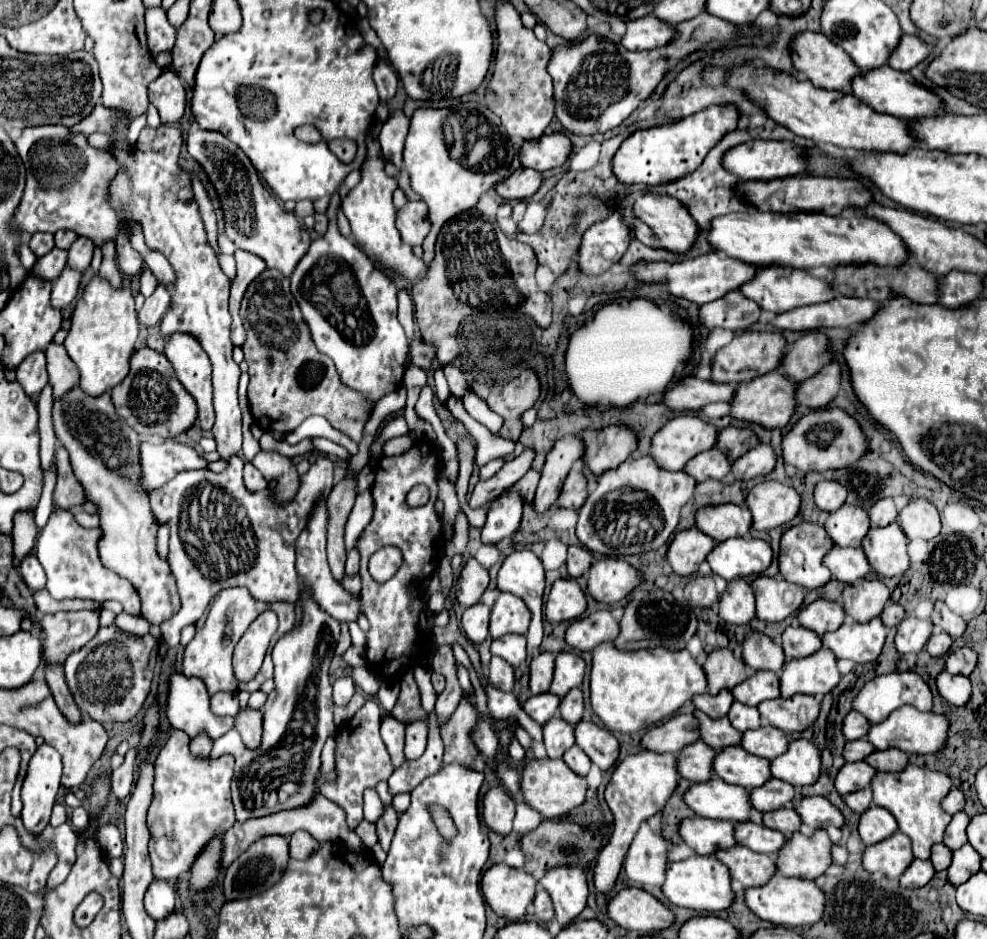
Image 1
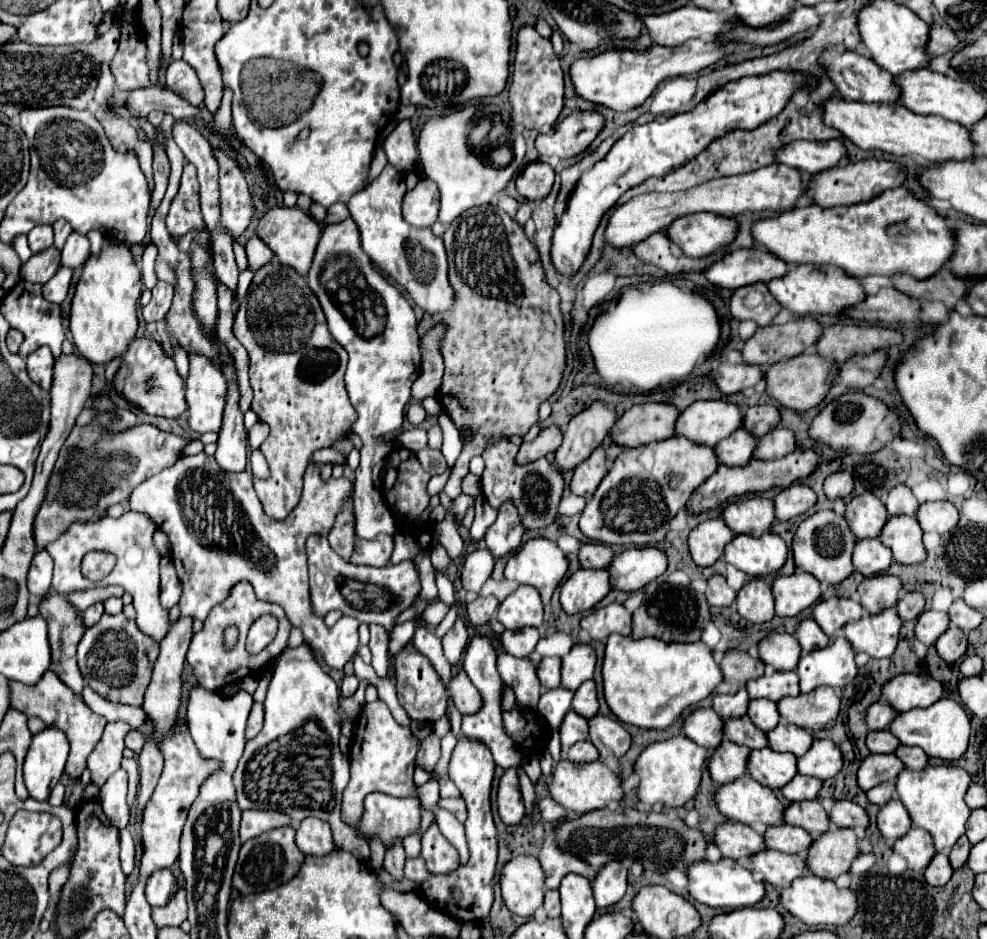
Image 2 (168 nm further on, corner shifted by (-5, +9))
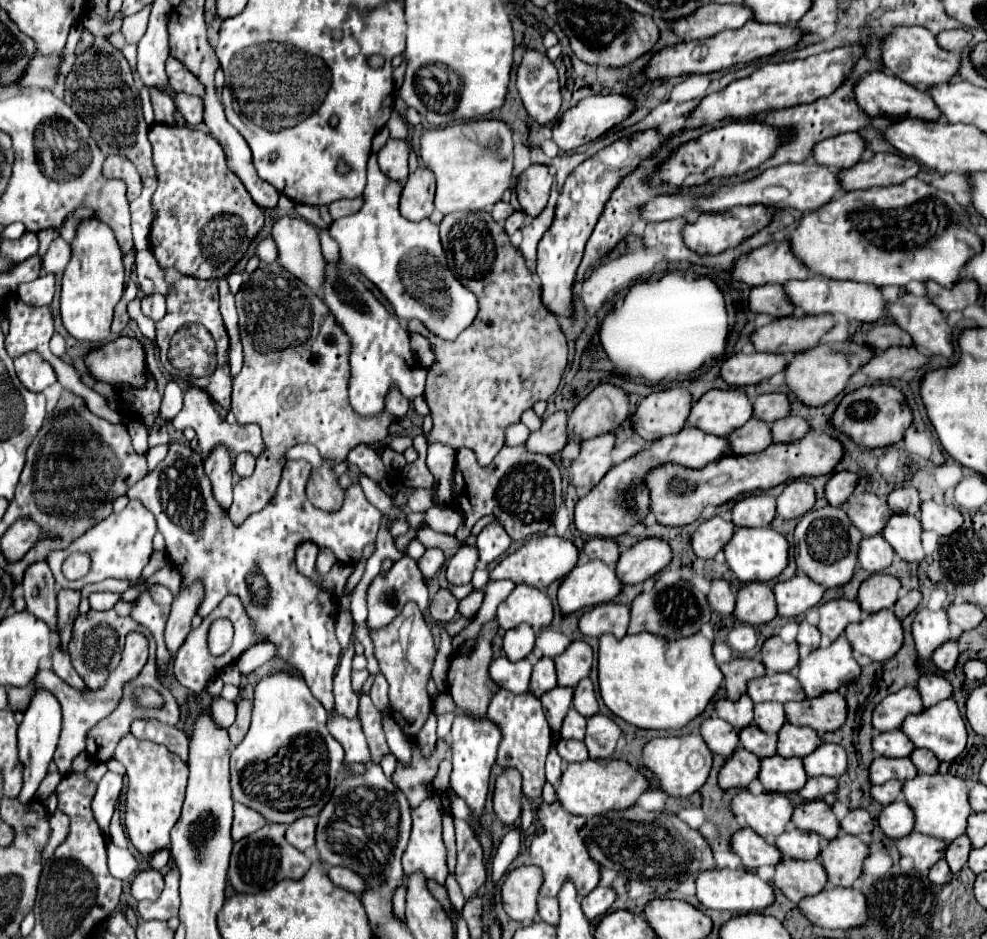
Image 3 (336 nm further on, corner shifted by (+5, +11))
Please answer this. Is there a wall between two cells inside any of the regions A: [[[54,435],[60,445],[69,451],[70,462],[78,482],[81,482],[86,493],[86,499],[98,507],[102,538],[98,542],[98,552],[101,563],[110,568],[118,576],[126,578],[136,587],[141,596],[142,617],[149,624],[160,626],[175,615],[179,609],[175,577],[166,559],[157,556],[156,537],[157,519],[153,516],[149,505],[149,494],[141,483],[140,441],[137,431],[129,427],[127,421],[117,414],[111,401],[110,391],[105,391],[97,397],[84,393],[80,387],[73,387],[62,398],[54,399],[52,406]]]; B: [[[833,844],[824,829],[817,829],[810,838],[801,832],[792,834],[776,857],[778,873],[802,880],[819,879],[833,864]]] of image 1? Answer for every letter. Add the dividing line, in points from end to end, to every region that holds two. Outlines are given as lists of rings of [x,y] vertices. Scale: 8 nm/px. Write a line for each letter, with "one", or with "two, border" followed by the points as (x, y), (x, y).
A: one
B: one

